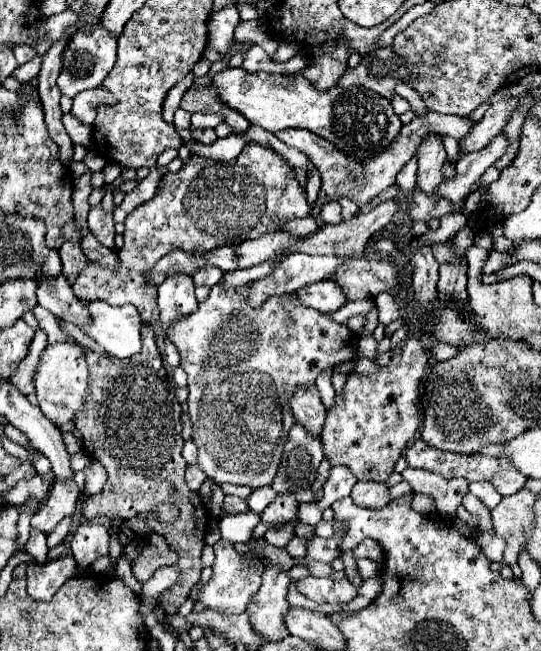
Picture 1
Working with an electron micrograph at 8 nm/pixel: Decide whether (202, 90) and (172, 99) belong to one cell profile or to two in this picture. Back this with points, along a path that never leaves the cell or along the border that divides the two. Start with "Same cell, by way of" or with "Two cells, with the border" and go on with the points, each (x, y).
Two cells, with the border (180, 107), (181, 100), (184, 98), (184, 95), (187, 93), (187, 90), (189, 90), (189, 88), (191, 88), (191, 86), (194, 84), (194, 79)

